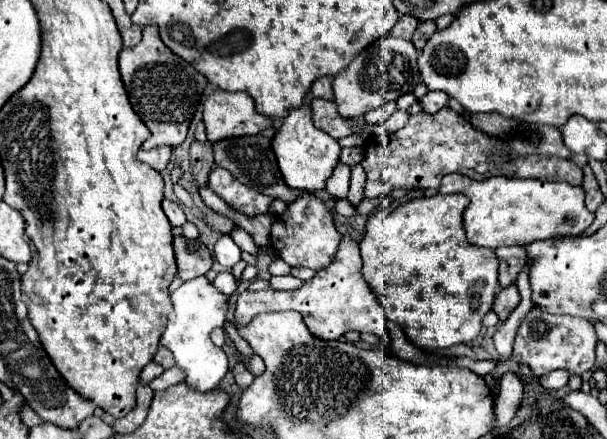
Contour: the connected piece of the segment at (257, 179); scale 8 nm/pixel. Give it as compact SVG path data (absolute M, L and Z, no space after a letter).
M268 128L264 130L262 134L256 134L256 136L238 136L238 138L226 138L226 140L220 140L220 142L214 142L212 144L212 150L214 150L214 162L216 166L220 168L226 168L228 172L232 172L242 184L262 192L262 194L268 194L268 196L274 196L274 198L280 198L282 202L290 204L294 202L302 192L298 190L292 190L280 170L278 170L278 164L276 164L276 156L270 148L270 142L272 142L272 136L274 136L274 128Z

